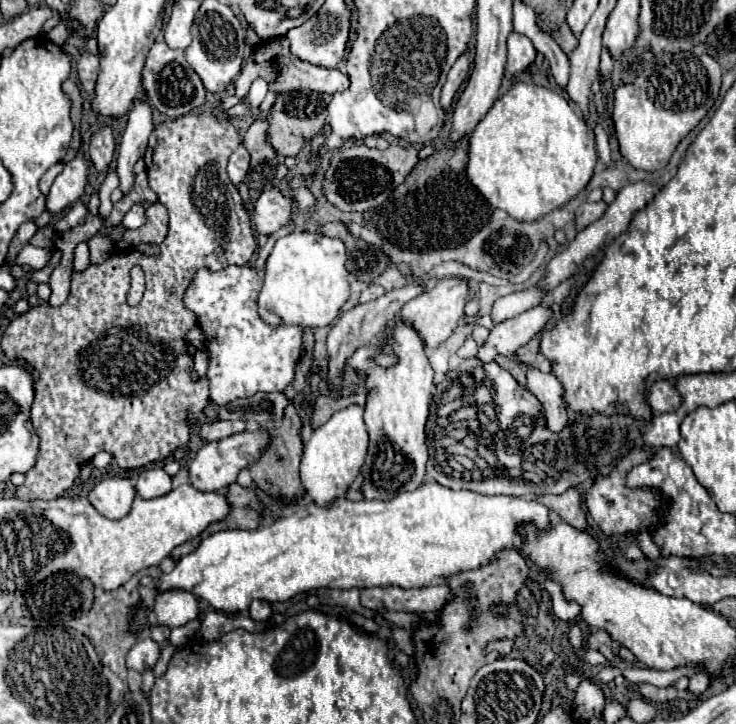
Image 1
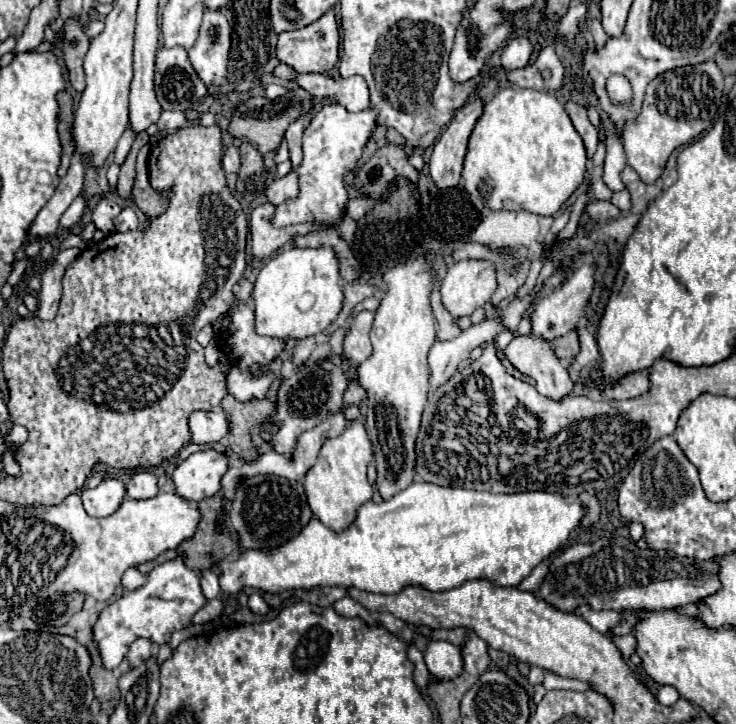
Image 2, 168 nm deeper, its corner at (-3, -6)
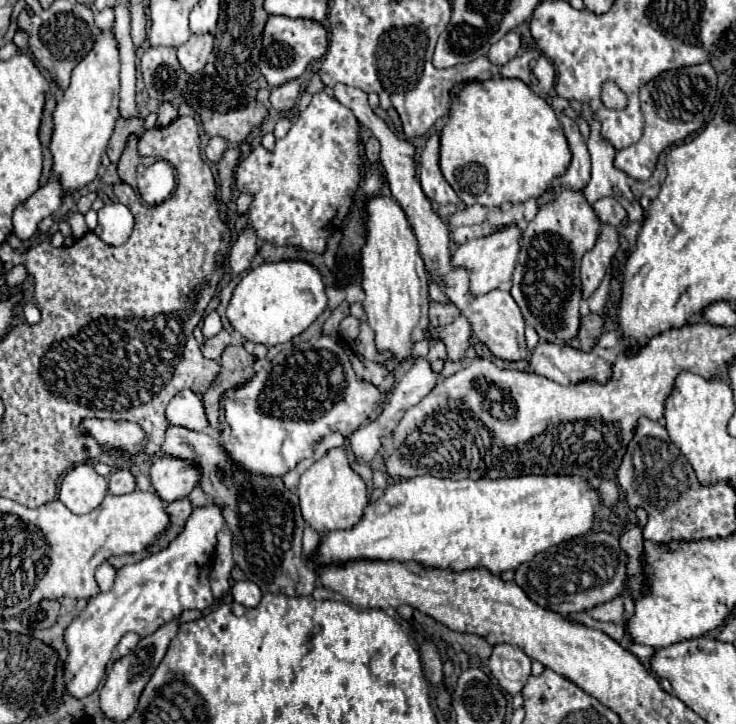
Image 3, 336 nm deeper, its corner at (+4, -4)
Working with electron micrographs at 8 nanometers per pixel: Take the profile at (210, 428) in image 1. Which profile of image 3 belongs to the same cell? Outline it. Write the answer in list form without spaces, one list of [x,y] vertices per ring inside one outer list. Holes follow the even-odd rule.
[[[181,390],[173,396],[167,406],[167,420],[177,426],[189,426],[189,430],[203,430],[209,422],[205,418],[205,408],[201,406],[201,396],[191,390]]]

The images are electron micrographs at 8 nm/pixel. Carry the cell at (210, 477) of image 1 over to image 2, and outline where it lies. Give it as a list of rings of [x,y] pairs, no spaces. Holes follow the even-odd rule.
[[[204,450],[196,452],[172,474],[176,484],[176,494],[184,496],[190,502],[200,502],[204,498],[214,496],[220,492],[220,480],[228,472],[228,456],[218,450]]]

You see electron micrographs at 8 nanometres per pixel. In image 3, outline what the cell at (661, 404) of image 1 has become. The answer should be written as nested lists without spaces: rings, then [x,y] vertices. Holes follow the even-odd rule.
[[[537,344],[529,356],[531,372],[545,376],[555,382],[581,382],[581,378],[597,378],[597,382],[605,382],[609,378],[609,362],[599,358],[593,352],[581,352],[571,346],[557,346],[557,344]]]

